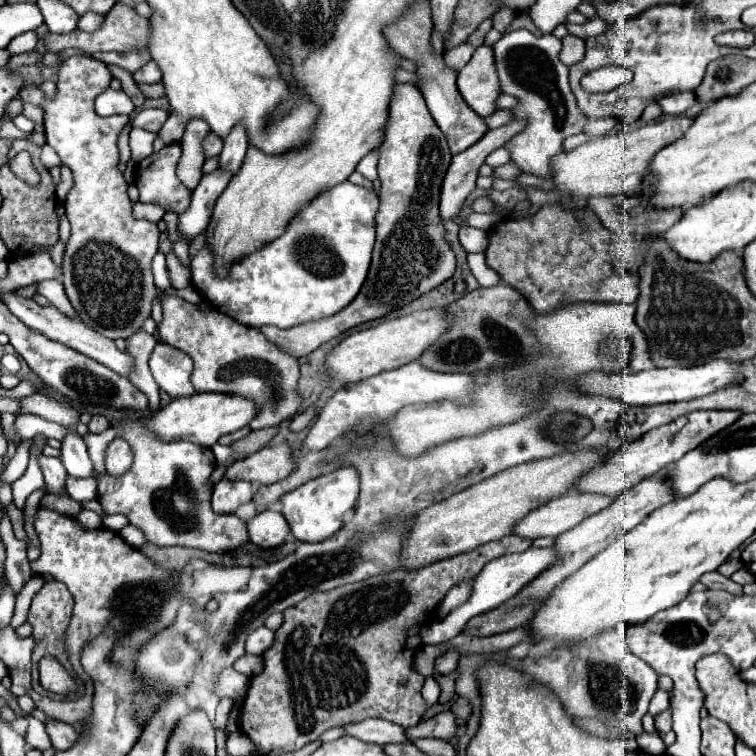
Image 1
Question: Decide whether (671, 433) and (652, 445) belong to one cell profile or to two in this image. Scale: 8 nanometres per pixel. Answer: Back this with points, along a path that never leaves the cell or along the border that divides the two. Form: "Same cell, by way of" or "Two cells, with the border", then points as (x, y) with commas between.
Same cell, by way of (651, 443)

